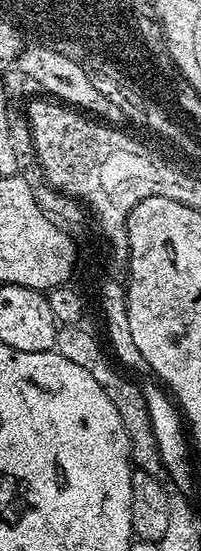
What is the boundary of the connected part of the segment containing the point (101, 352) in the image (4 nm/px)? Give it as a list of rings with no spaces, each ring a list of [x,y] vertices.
[[[85,325],[62,326],[57,332],[55,350],[63,357],[67,357],[67,361],[75,361],[75,365],[83,365],[83,369],[87,369],[87,373],[91,373],[91,377],[95,377],[95,381],[103,385],[103,393],[111,397],[111,405],[115,405],[116,411],[119,412],[119,418],[123,420],[123,429],[127,429],[129,456],[133,459],[134,468],[160,476],[163,468],[159,457],[159,441],[155,441],[155,429],[151,429],[151,413],[147,413],[144,390],[120,375],[122,372],[115,366],[106,348],[101,348],[100,341],[85,328]]]

